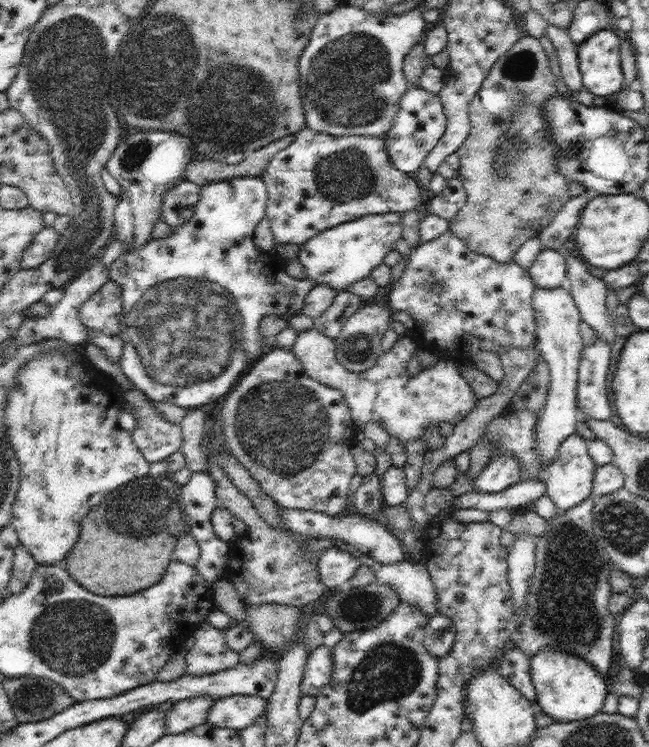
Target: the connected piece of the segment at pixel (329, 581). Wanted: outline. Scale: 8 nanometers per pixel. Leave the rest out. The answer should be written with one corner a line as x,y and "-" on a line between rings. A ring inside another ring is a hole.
332,546
322,552
317,560
320,581
327,587
337,587
349,581
360,567
360,562
342,547

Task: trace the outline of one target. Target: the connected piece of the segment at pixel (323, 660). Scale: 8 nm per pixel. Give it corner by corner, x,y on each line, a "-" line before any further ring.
325,645
311,650
301,680
302,695
315,696
330,683
334,669
332,657
332,648

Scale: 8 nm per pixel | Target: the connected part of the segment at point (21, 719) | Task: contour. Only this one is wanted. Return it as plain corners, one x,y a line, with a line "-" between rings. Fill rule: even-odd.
6,676
2,686
19,724
46,720
76,703
56,682
47,678

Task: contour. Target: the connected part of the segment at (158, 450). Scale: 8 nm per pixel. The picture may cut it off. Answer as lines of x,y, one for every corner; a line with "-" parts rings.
137,389
125,394
126,406
136,415
136,428
132,442
151,464
167,459
182,446
182,429
178,423
168,421
154,408
153,402

